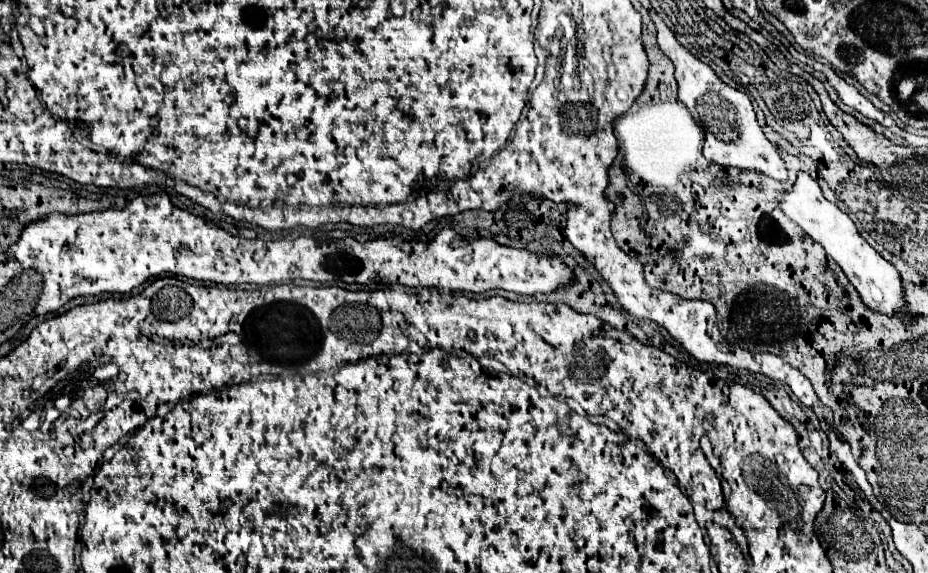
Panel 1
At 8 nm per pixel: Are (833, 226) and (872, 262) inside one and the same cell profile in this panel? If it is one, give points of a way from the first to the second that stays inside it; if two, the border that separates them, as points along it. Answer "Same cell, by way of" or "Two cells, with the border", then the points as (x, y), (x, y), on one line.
Same cell, by way of (853, 244)

